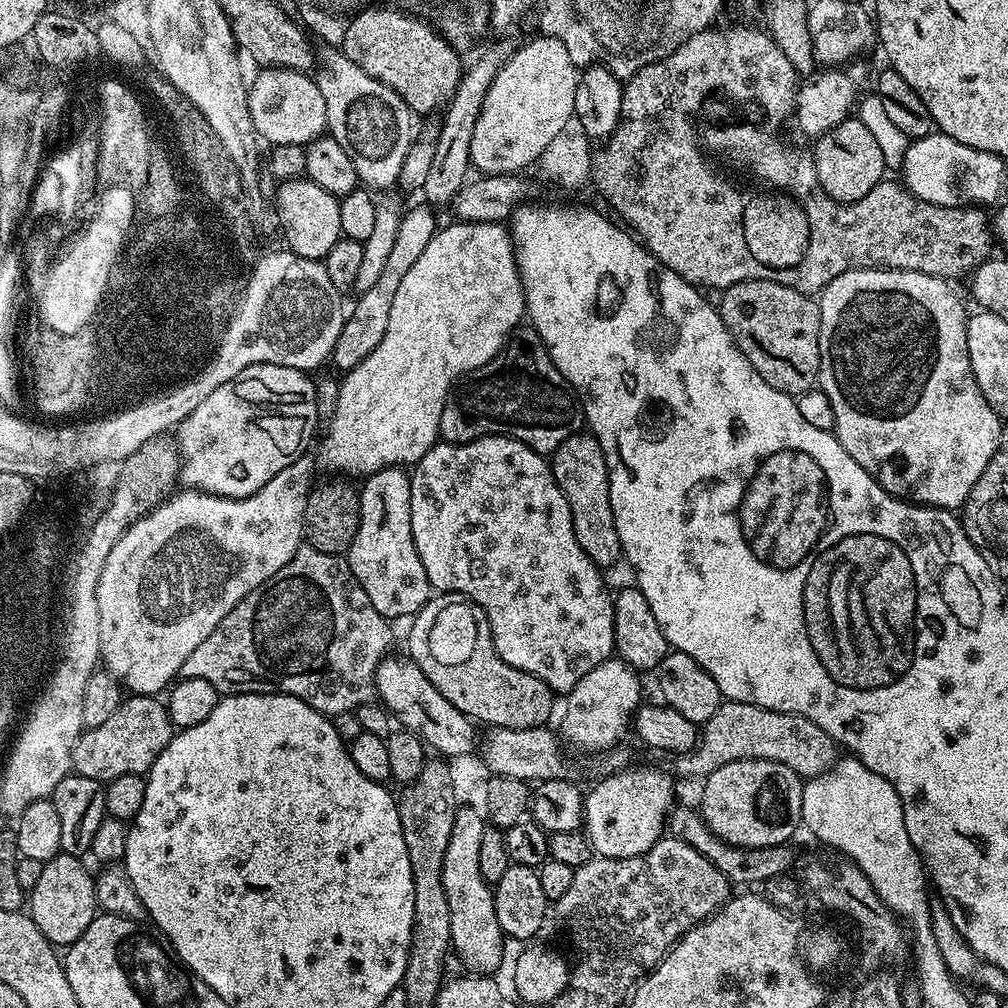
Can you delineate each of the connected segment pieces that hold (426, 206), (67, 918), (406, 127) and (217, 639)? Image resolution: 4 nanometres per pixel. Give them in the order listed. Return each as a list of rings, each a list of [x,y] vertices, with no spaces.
[[[428,202],[419,203],[410,205],[405,210],[404,217],[401,215],[397,219],[394,246],[386,257],[381,277],[370,290],[359,293],[355,297],[356,305],[353,306],[352,312],[350,308],[347,313],[344,329],[341,330],[334,349],[335,359],[340,359],[344,366],[357,364],[363,356],[370,354],[370,350],[374,350],[374,346],[378,346],[378,342],[382,340],[382,334],[386,332],[386,322],[390,322],[390,302],[392,296],[398,291],[398,282],[402,282],[402,274],[406,274],[406,270],[414,266],[415,260],[422,255],[422,250],[426,250],[426,242],[430,242],[430,238],[438,230],[436,216],[432,213],[433,205]]]
[[[63,854],[50,858],[44,862],[38,886],[34,886],[27,897],[27,915],[32,917],[34,925],[53,946],[67,946],[82,938],[82,934],[86,934],[86,926],[90,926],[90,922],[98,915],[96,882],[84,862],[79,856]]]
[[[330,44],[321,47],[316,52],[318,64],[314,79],[326,106],[325,125],[329,135],[342,146],[355,168],[357,179],[366,188],[375,191],[392,188],[411,142],[411,109],[392,87],[366,74],[346,58],[339,47]]]
[[[307,546],[296,549],[292,557],[289,558],[282,567],[270,578],[266,578],[250,594],[246,594],[229,612],[222,618],[222,622],[210,635],[198,646],[194,646],[194,652],[182,662],[180,676],[183,678],[206,678],[210,686],[214,686],[221,694],[239,694],[241,692],[279,692],[281,696],[293,696],[302,702],[306,702],[314,710],[323,712],[325,716],[331,718],[340,712],[351,712],[361,703],[360,684],[364,684],[373,679],[376,665],[385,655],[386,647],[392,642],[392,628],[389,621],[374,606],[370,606],[370,598],[366,598],[366,590],[358,586],[354,574],[348,568],[347,559],[340,556],[331,556],[325,552],[319,552]]]

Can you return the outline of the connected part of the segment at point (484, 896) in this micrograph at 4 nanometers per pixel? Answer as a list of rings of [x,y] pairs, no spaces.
[[[457,807],[454,830],[446,846],[446,858],[442,862],[442,886],[446,886],[446,902],[450,902],[451,951],[465,964],[472,974],[492,974],[504,956],[506,937],[498,924],[494,910],[493,889],[485,880],[478,862],[478,846],[482,846],[482,834],[486,820],[472,808]]]

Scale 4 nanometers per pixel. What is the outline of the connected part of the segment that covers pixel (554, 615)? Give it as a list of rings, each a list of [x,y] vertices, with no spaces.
[[[483,436],[477,440],[471,440],[466,444],[450,444],[447,442],[437,442],[433,444],[432,448],[425,454],[423,458],[411,469],[410,479],[412,485],[410,486],[410,522],[412,523],[412,533],[414,534],[414,546],[418,550],[418,558],[422,558],[422,566],[426,570],[426,578],[432,583],[433,589],[439,592],[456,592],[457,597],[465,600],[470,600],[477,604],[481,612],[486,614],[488,619],[488,631],[496,647],[497,654],[502,658],[502,662],[506,662],[512,668],[517,668],[523,672],[534,674],[540,680],[548,683],[548,687],[556,694],[567,694],[575,686],[580,678],[585,677],[593,668],[598,666],[604,660],[609,659],[613,653],[615,640],[613,638],[613,624],[614,624],[614,610],[612,609],[612,602],[614,599],[613,593],[608,593],[608,588],[604,585],[601,569],[596,567],[596,564],[589,556],[582,550],[582,546],[578,546],[578,538],[574,538],[574,522],[570,518],[570,506],[566,502],[566,498],[562,494],[562,490],[558,486],[558,482],[554,478],[549,461],[545,459],[539,452],[535,452],[530,446],[526,446],[522,442],[518,442],[509,436]]]

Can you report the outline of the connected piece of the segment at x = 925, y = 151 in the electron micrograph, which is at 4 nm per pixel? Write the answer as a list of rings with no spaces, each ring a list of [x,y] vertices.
[[[929,134],[913,139],[904,152],[903,183],[914,195],[943,208],[980,206],[1000,192],[1005,161],[993,152],[974,150],[943,134]]]

